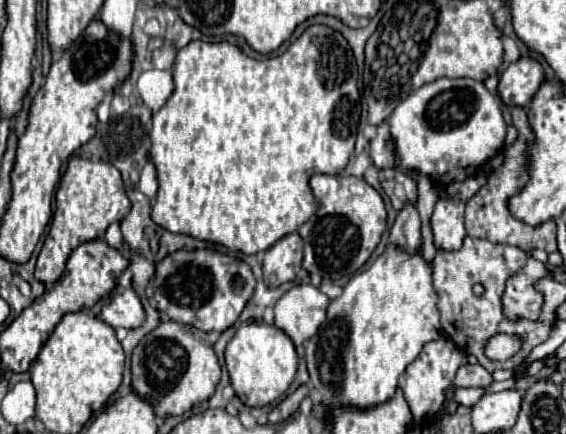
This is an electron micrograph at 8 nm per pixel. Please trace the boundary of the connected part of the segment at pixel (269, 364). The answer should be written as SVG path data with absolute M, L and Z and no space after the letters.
M246 321L240 323L226 347L226 367L236 395L250 407L264 407L276 401L294 381L298 355L292 339L276 325L268 325L264 321Z

